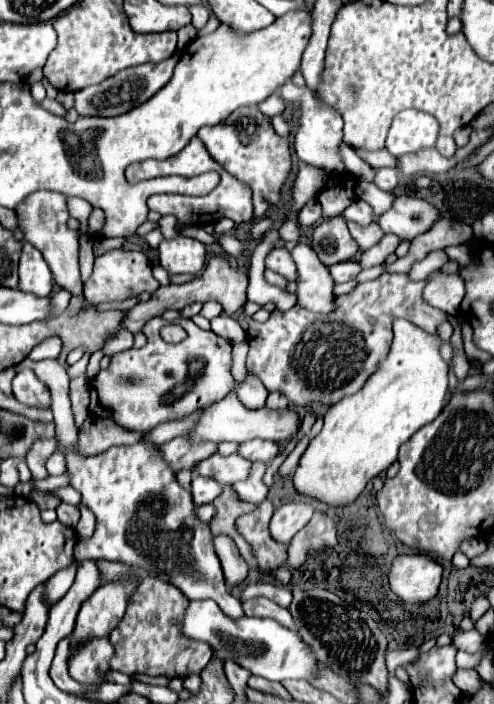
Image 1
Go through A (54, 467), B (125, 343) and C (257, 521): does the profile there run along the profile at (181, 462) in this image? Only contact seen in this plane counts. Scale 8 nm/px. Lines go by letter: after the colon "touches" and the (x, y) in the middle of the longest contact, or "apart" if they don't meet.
A: apart
B: apart
C: apart

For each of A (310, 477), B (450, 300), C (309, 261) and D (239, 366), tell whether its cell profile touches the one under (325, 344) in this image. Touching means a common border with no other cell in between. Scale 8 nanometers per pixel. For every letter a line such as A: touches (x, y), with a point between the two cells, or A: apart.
A: touches (386, 354)
B: touches (430, 304)
C: touches (315, 311)
D: touches (246, 356)

